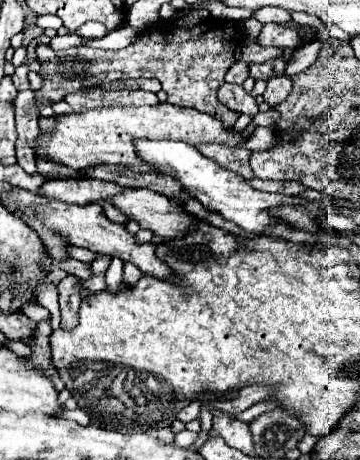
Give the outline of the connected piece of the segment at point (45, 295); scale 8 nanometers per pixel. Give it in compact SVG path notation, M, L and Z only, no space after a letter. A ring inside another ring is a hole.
M46 279L35 288L37 302L51 313L52 330L59 328L61 320L58 296L57 287Z

